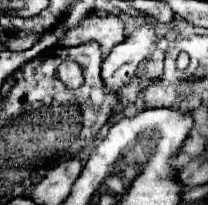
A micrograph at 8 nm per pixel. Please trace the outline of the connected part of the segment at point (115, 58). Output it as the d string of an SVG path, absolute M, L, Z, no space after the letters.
M143 24L121 44L117 44L103 60L101 76L111 92L121 92L131 82L141 60L147 60L155 50L155 30L151 24Z

